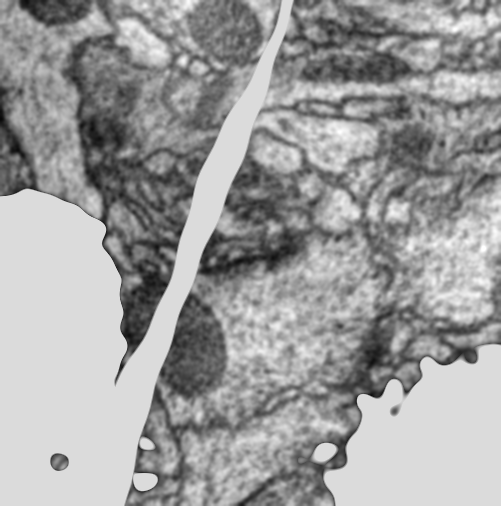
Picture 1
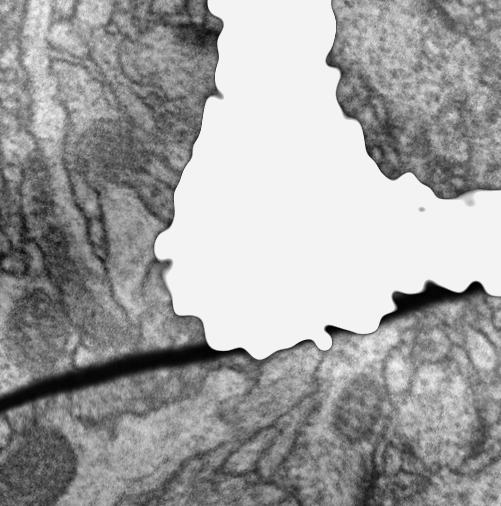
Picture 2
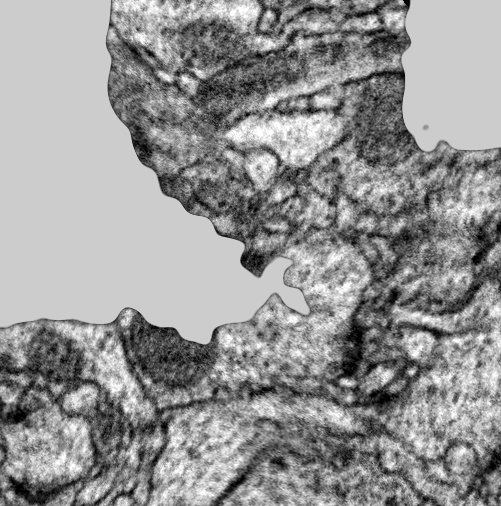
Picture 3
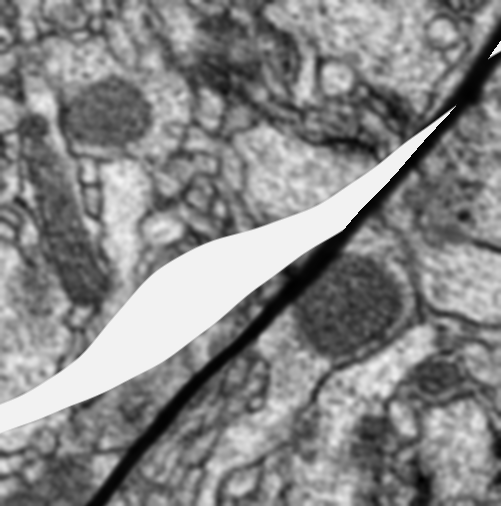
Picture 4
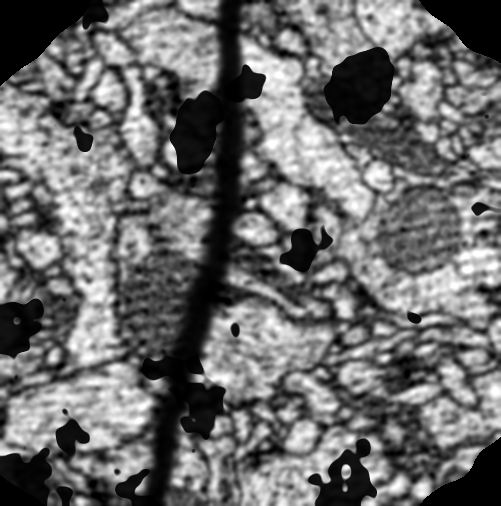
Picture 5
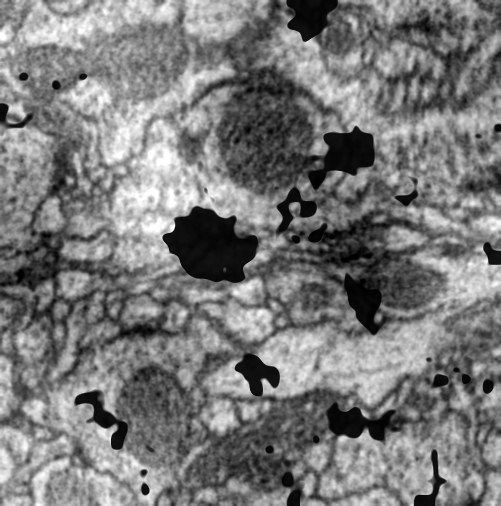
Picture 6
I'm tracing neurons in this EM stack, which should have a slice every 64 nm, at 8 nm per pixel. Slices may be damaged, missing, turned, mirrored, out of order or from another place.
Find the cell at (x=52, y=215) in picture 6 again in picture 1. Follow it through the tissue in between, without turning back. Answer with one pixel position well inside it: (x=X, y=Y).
(x=426, y=346)

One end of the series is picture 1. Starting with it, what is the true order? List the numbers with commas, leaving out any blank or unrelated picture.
1, 2, 3, 4, 5, 6

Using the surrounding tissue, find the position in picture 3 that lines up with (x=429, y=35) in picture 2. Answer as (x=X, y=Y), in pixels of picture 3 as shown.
(x=470, y=451)

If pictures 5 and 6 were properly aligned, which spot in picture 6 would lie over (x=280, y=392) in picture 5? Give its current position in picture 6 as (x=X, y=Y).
(x=105, y=227)

